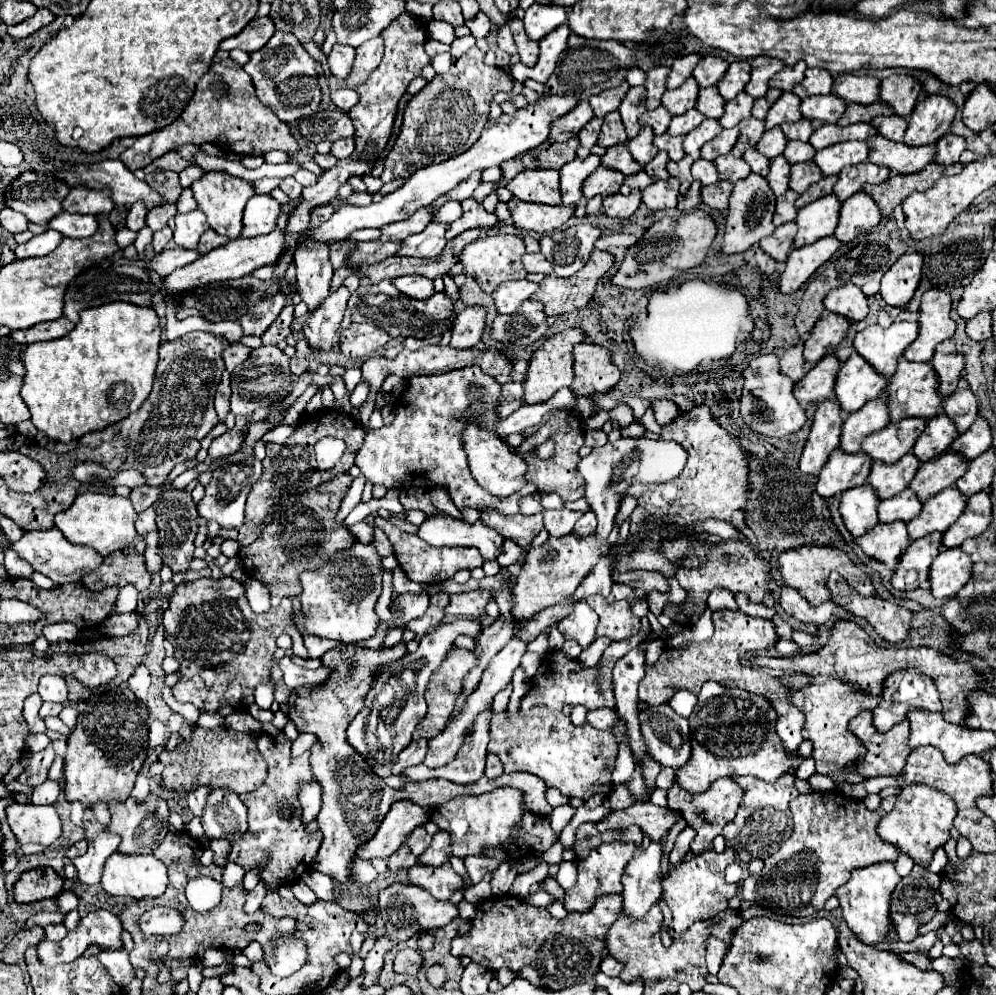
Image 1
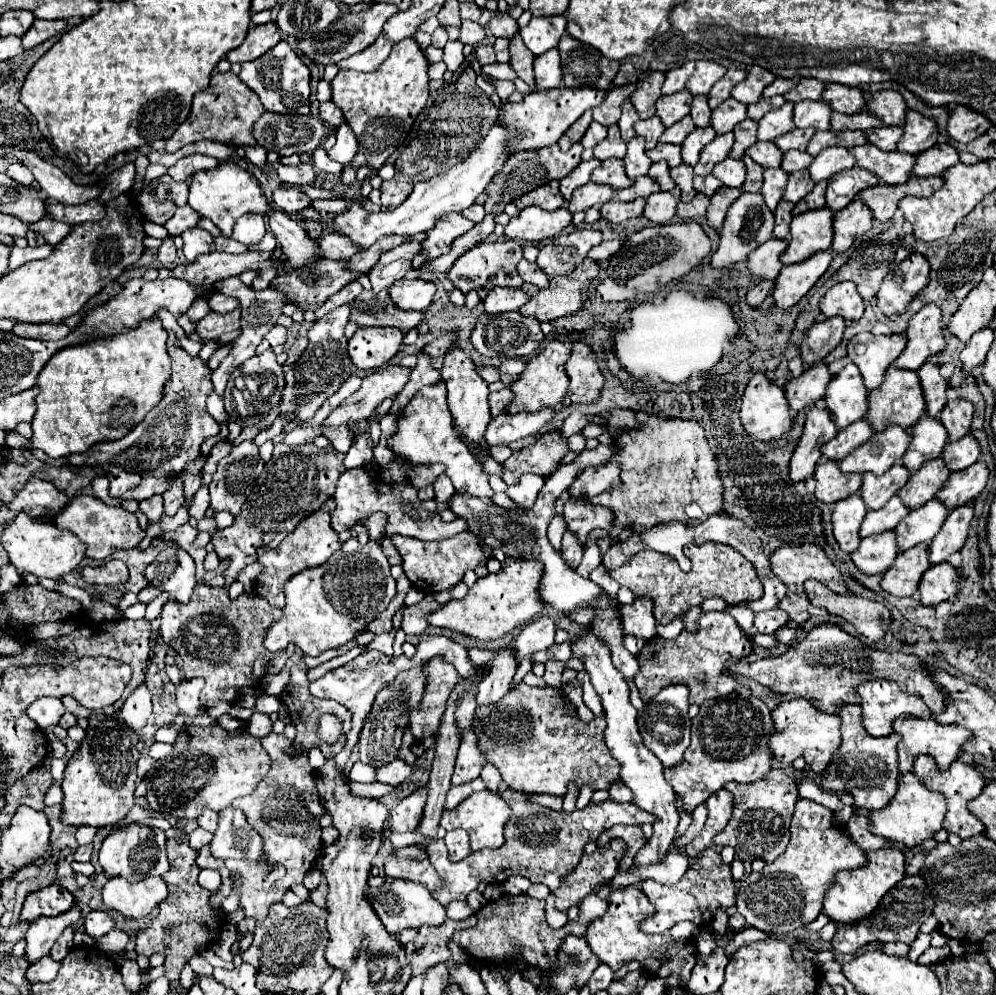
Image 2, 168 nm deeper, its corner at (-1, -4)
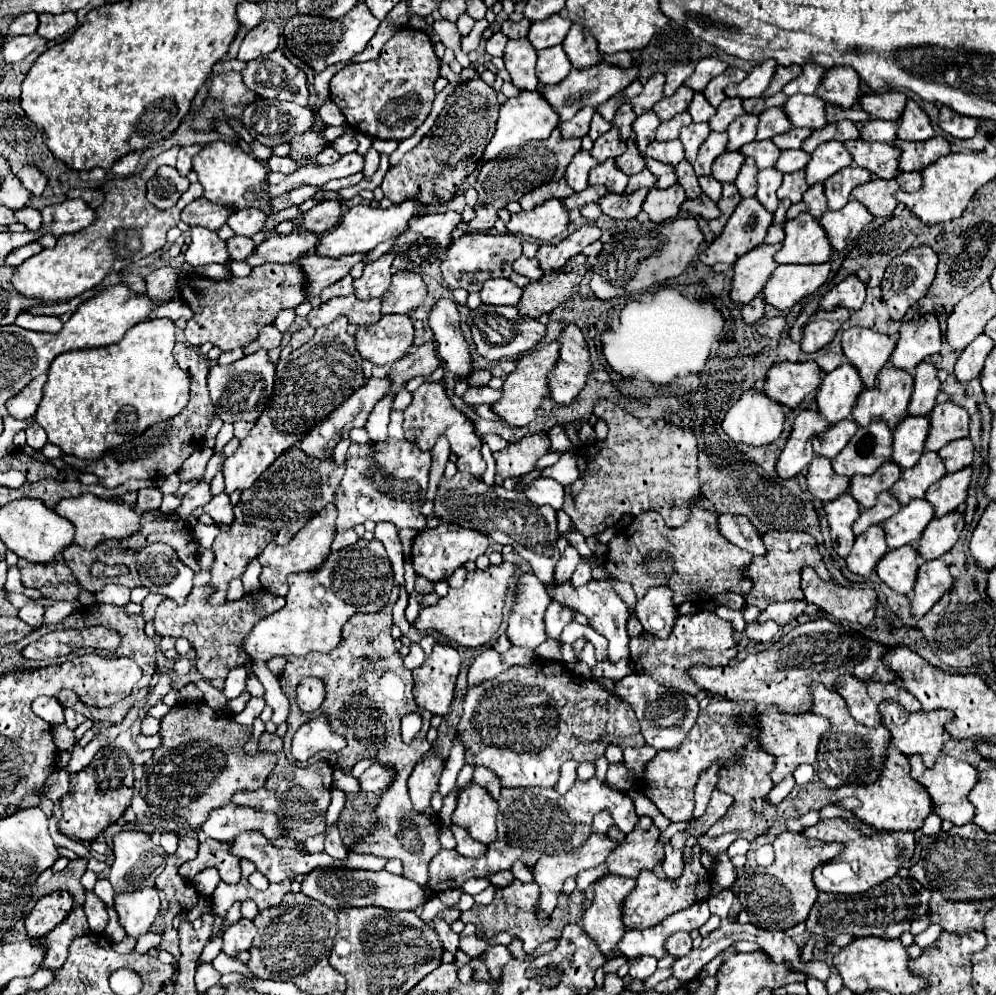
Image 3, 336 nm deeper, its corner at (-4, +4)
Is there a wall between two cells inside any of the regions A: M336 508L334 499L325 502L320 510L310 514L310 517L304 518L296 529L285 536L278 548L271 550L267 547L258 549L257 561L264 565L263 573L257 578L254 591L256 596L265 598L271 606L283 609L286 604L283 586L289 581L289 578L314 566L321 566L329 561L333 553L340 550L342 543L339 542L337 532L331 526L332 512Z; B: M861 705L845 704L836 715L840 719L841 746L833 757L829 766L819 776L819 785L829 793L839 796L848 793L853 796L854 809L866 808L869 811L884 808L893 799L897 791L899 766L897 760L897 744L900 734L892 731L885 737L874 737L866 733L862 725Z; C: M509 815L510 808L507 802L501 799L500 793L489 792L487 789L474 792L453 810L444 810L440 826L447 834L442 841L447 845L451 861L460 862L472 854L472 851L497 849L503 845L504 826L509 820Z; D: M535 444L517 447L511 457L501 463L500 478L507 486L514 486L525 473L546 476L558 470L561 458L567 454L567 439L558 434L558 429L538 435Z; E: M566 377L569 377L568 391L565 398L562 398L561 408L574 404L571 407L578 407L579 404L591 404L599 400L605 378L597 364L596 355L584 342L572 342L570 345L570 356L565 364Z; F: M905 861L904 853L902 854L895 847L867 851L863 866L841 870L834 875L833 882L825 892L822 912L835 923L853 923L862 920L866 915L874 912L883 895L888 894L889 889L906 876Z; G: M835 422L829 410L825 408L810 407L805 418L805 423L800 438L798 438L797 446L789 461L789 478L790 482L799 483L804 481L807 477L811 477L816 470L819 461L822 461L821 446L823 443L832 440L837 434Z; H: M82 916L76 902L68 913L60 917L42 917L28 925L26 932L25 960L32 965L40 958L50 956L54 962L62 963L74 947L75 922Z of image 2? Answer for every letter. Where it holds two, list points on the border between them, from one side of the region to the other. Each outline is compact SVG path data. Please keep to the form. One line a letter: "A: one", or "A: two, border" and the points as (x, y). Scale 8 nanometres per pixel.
A: one
B: one
C: two, border (447, 831), (456, 828), (464, 829), (468, 834), (469, 845), (472, 850)
D: one
E: one
F: one
G: one
H: two, border (73, 925), (67, 925), (62, 930), (52, 945), (49, 955)

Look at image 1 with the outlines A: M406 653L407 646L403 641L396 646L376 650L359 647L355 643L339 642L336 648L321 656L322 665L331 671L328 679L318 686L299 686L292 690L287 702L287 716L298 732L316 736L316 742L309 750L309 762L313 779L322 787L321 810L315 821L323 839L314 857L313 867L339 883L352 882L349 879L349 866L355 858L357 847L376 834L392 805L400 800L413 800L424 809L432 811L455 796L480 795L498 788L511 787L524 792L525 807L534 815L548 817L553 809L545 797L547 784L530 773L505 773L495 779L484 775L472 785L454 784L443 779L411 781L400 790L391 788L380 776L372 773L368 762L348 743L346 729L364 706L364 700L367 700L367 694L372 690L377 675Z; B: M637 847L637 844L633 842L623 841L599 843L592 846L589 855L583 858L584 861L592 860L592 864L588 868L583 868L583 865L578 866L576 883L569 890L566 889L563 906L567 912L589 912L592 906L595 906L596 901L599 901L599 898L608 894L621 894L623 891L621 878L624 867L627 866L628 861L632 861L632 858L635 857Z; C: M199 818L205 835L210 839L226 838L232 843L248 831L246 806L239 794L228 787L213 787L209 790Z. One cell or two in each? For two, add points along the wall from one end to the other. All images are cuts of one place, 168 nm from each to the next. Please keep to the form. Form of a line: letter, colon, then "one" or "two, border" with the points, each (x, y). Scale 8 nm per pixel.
A: one
B: one
C: one

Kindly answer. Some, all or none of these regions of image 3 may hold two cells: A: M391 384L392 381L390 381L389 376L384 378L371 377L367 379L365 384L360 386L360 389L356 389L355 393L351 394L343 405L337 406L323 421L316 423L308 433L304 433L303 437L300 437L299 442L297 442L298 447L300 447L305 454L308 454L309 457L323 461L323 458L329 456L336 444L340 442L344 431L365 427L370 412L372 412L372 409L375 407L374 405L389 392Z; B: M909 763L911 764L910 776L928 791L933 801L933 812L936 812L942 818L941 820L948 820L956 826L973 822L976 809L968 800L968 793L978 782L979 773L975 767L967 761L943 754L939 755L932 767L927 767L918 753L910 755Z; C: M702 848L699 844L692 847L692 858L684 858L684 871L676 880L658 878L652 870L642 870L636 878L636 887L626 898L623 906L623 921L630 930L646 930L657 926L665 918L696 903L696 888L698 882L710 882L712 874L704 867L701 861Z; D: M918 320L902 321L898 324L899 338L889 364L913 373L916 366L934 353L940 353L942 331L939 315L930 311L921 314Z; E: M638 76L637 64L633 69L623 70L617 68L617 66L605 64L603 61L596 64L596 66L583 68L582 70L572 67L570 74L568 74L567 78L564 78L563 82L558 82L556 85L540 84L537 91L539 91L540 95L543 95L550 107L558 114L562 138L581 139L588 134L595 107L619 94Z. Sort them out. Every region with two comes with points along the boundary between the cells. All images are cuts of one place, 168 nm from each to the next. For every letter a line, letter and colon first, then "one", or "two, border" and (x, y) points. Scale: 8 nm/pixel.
A: one
B: one
C: one
D: one
E: two, border (594, 107), (592, 105), (584, 105), (571, 118), (559, 123)

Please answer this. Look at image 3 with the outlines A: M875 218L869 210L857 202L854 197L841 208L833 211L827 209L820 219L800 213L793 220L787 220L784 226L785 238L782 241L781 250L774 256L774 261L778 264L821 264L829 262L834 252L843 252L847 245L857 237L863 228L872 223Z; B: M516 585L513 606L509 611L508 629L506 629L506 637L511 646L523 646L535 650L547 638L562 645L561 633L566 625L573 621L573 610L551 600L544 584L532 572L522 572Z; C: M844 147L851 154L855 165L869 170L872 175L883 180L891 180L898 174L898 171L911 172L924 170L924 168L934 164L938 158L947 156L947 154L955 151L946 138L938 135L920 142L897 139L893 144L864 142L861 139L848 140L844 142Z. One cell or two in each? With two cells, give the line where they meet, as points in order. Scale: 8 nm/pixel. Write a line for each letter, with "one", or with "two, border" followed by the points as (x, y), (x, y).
A: two, border (819, 219), (819, 224), (825, 231), (831, 248), (834, 251)
B: two, border (551, 600), (543, 614), (544, 631), (547, 637)
C: two, border (892, 145), (895, 145), (900, 150), (899, 170)

